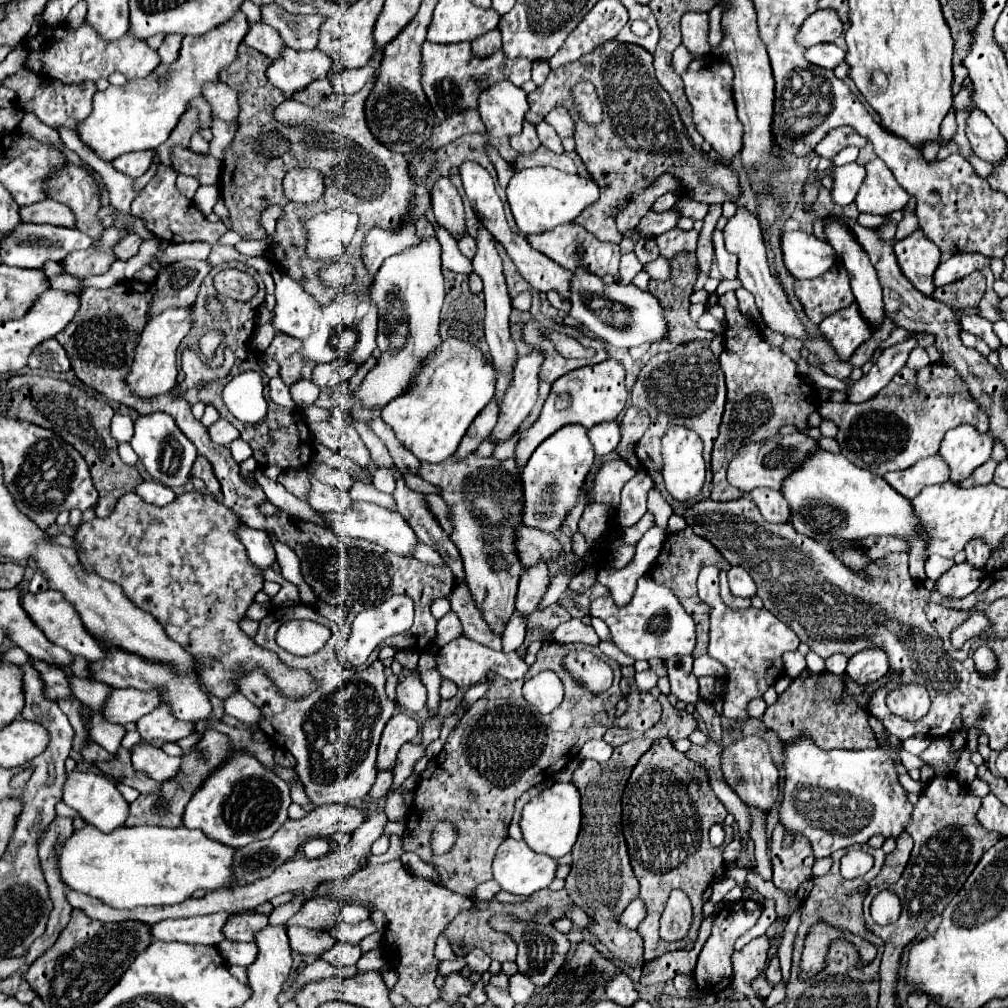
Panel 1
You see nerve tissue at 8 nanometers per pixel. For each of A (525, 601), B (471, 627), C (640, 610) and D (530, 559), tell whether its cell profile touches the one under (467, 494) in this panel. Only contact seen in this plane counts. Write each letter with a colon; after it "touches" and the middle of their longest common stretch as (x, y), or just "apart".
A: touches (517, 591)
B: touches (480, 611)
C: apart
D: touches (516, 549)

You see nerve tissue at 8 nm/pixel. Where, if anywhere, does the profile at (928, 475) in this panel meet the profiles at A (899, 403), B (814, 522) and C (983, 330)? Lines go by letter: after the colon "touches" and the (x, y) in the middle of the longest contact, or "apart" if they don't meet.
A: touches (911, 466)
B: touches (894, 489)
C: apart

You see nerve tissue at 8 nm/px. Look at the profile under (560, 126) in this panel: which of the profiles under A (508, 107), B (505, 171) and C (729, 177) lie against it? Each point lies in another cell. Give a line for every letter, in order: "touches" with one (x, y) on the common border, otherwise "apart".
A: apart
B: apart
C: touches (571, 116)

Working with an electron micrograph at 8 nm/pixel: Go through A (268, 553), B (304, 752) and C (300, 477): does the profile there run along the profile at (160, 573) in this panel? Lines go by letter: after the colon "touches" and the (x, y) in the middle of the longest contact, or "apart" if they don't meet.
A: touches (245, 549)
B: touches (288, 666)
C: apart

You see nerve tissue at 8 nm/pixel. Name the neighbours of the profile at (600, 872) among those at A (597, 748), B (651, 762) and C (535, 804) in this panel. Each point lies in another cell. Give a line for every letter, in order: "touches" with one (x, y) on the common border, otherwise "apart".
A: touches (592, 760)
B: touches (625, 840)
C: touches (580, 812)

